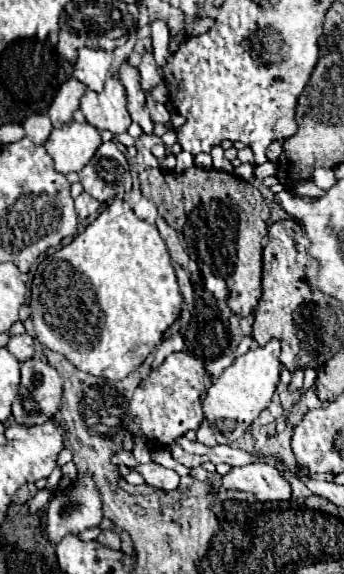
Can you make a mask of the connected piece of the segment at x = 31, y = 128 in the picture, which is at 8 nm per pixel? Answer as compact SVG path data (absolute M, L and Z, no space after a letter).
M36 114L36 116L30 116L26 118L26 122L22 124L26 136L34 142L34 144L44 144L46 138L50 136L52 132L52 124L50 124L50 118L44 116L44 114Z

